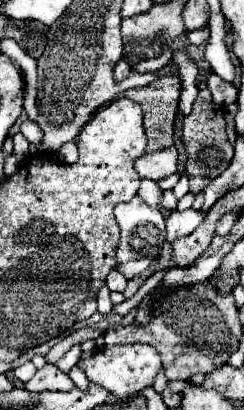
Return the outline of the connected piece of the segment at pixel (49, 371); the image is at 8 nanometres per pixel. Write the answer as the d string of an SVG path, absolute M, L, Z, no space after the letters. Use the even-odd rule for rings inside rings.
M46 364L40 368L32 380L24 384L26 390L30 392L44 392L44 390L70 390L74 382L68 378L66 372L58 370L54 364Z

